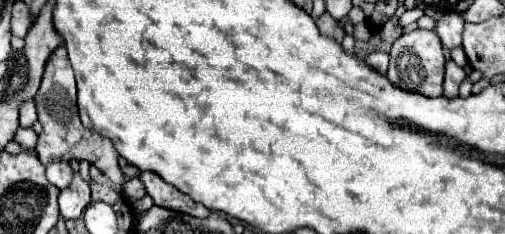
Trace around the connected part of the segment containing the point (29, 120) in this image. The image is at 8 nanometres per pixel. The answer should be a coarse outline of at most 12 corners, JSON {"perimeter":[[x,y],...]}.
{"perimeter":[[35,101],[23,103],[21,127],[33,127],[37,121]]}

